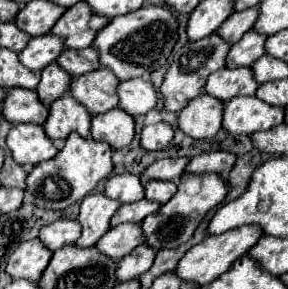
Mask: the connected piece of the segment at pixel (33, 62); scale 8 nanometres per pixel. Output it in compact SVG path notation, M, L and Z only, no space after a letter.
M52 33L42 35L42 37L32 37L28 41L28 45L18 53L18 59L24 67L38 73L40 69L44 69L46 65L56 61L60 51L64 49L62 43L64 43L62 37L56 37Z

